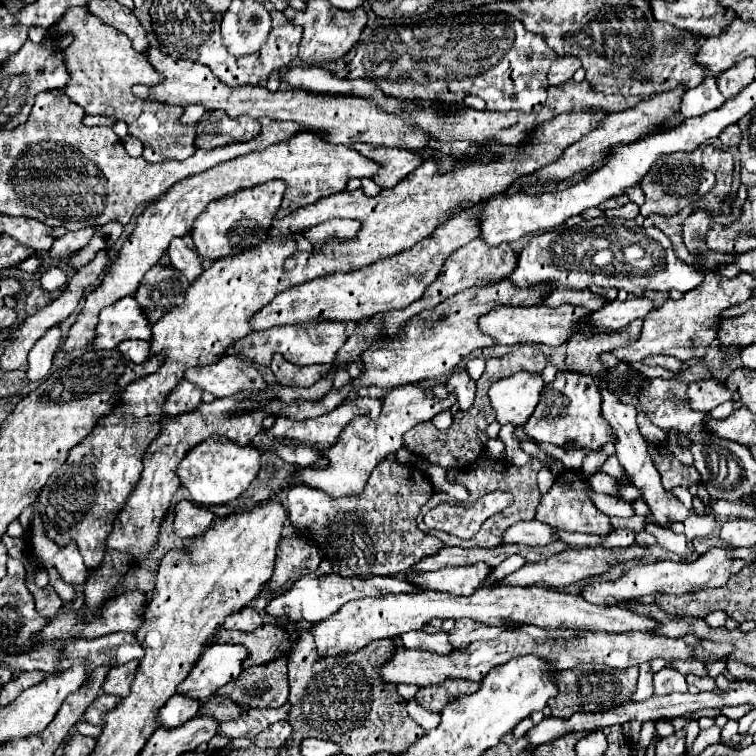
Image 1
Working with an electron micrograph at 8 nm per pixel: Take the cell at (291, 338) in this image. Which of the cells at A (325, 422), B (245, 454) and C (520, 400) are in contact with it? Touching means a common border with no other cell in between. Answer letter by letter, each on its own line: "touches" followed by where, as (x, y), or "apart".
A: apart
B: apart
C: apart

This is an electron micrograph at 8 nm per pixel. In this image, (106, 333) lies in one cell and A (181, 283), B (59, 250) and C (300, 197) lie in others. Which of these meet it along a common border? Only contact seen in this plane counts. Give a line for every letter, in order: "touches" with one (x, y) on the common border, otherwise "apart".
A: touches (142, 310)
B: apart
C: touches (100, 312)

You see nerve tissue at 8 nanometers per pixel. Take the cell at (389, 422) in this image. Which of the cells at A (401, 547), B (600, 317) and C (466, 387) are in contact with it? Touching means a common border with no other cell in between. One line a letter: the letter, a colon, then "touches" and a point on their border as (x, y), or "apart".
A: touches (339, 496)
B: apart
C: touches (455, 394)

